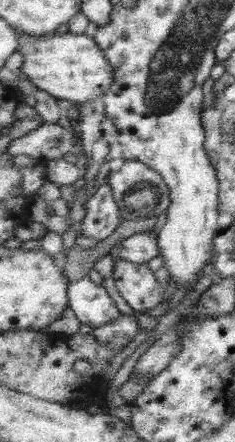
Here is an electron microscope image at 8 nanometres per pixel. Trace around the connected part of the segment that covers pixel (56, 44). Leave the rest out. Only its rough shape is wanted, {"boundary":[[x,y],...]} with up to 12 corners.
{"boundary":[[23,33],[39,89],[74,105],[102,97],[117,71],[97,41]]}

